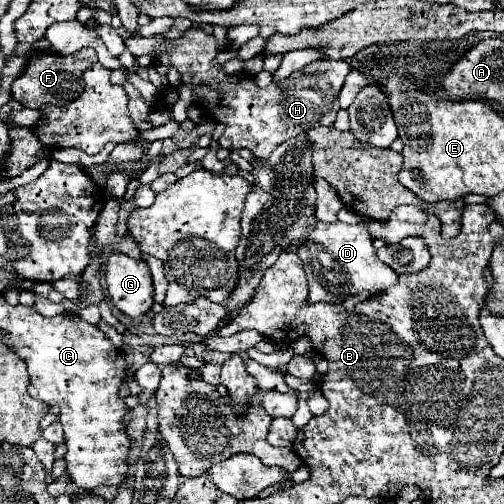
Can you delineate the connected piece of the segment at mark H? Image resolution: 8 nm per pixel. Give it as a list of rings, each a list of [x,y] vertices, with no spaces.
[[[189,29],[181,39],[173,41],[177,47],[171,51],[171,65],[181,73],[181,83],[167,85],[155,105],[147,113],[147,121],[153,127],[165,125],[173,119],[173,105],[179,101],[179,91],[183,85],[193,85],[193,103],[203,107],[209,117],[215,117],[217,123],[223,123],[227,129],[219,139],[219,145],[225,149],[249,149],[259,159],[269,159],[271,151],[279,147],[283,141],[307,133],[313,127],[329,127],[335,123],[335,115],[339,111],[339,91],[345,83],[345,77],[351,71],[347,61],[321,59],[317,63],[309,63],[301,71],[295,71],[287,83],[271,83],[267,87],[259,87],[253,75],[227,75],[221,65],[215,63],[219,49],[219,41],[203,31]]]

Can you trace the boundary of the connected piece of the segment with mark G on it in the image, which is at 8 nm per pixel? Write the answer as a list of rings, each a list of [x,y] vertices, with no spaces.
[[[111,253],[105,263],[105,281],[109,297],[121,313],[143,317],[151,309],[153,283],[145,261],[135,261],[123,253]]]

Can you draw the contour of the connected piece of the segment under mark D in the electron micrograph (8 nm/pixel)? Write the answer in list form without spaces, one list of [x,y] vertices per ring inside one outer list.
[[[319,221],[297,249],[297,255],[303,261],[309,281],[309,303],[343,303],[347,295],[357,295],[365,289],[371,297],[379,297],[399,279],[399,275],[377,257],[377,249],[373,247],[371,235],[363,223],[347,225],[341,221]]]

